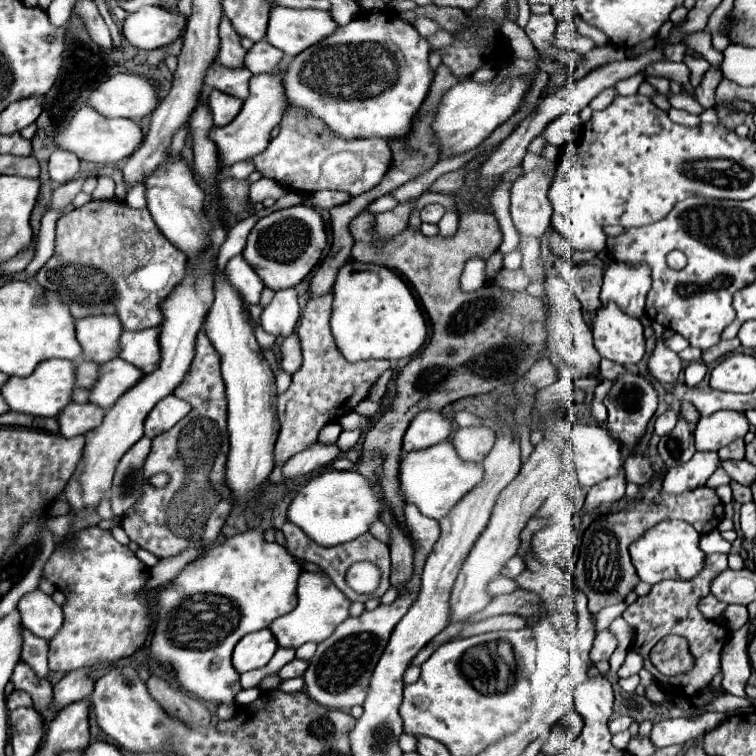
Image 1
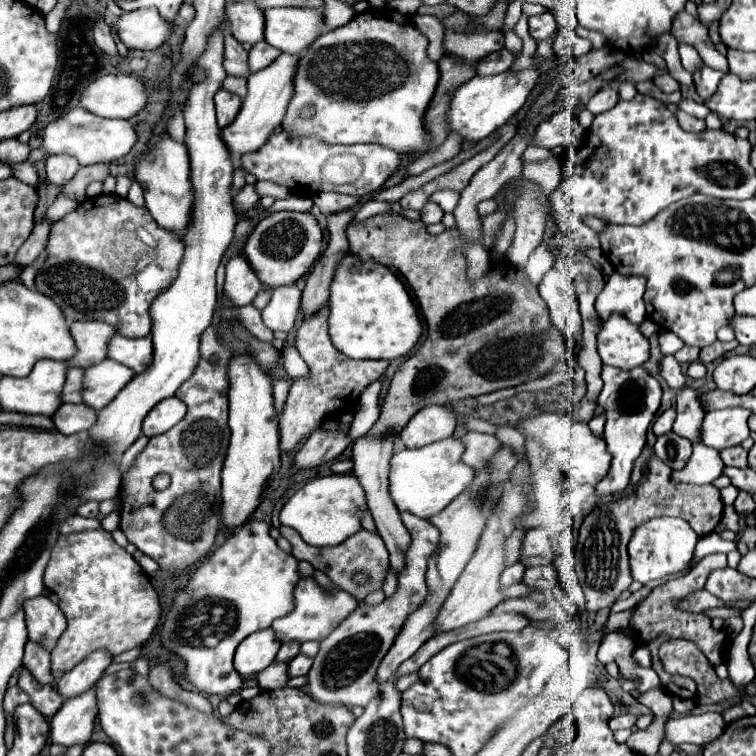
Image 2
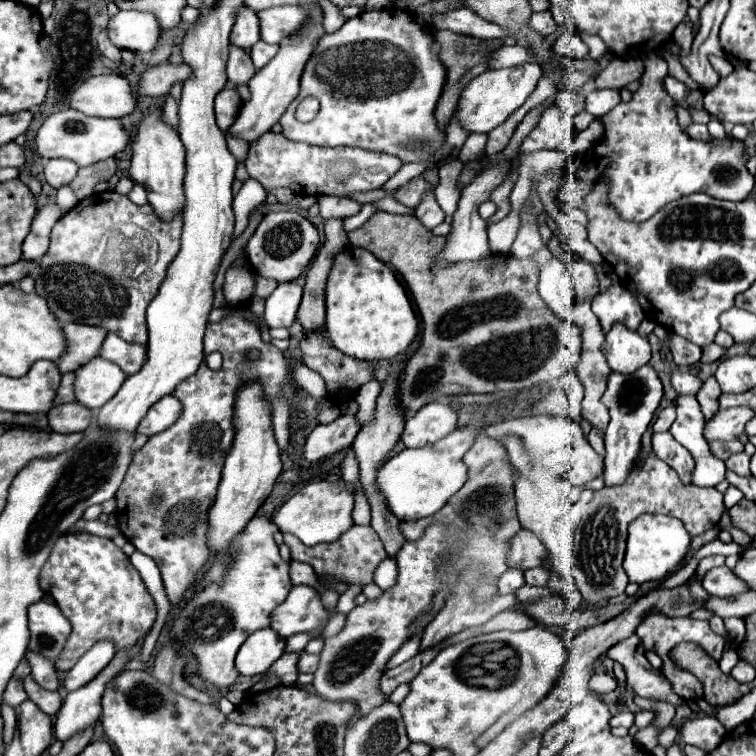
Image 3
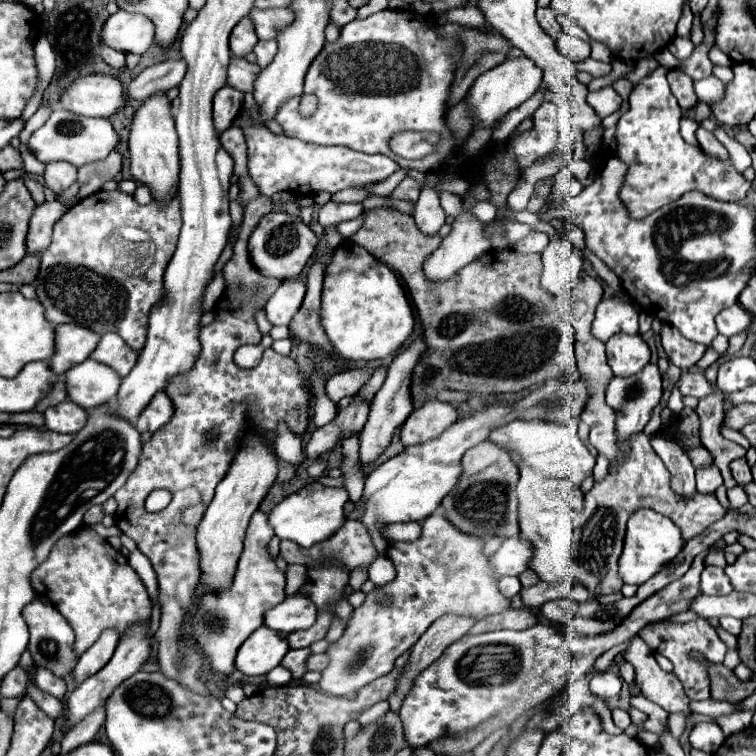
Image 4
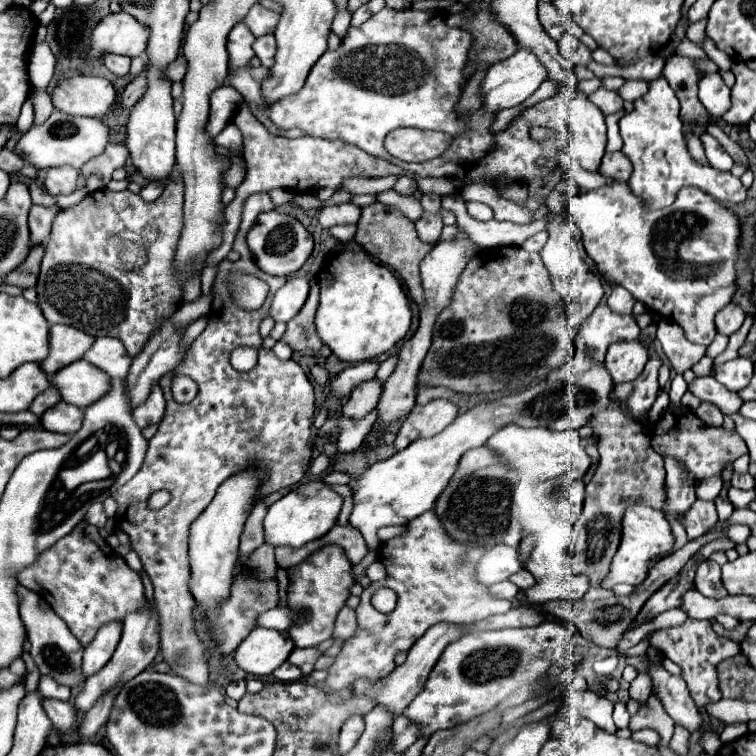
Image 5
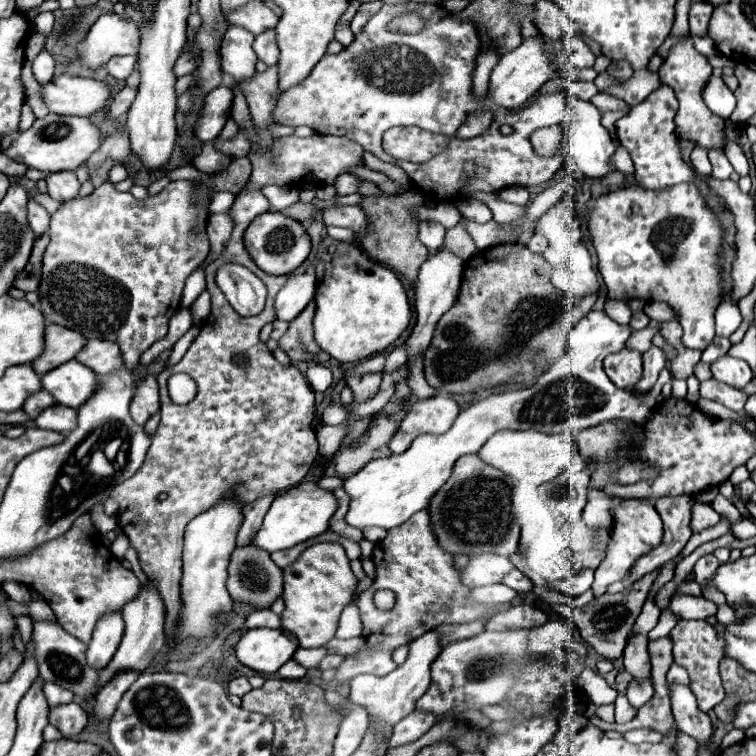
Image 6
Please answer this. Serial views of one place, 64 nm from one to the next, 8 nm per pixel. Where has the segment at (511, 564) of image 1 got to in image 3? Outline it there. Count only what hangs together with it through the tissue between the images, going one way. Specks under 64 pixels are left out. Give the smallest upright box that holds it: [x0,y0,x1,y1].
[498,568,524,594]

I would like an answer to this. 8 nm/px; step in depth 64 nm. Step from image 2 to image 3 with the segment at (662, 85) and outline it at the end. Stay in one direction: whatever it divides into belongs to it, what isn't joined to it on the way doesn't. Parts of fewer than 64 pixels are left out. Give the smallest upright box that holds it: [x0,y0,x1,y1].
[664,78,688,102]

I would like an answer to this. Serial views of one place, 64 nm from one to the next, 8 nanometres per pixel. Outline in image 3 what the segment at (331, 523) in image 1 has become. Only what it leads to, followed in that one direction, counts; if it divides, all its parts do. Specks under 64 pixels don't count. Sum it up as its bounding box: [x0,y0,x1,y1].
[274,478,354,546]

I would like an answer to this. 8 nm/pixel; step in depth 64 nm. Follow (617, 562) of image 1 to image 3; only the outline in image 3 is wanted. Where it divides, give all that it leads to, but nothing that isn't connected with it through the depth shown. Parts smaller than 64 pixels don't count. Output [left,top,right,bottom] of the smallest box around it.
[572,452,724,606]

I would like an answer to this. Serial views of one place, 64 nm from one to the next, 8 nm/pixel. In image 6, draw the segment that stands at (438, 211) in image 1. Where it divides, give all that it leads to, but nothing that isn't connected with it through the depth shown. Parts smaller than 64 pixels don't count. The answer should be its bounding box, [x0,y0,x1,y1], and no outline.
[418,222,446,252]

